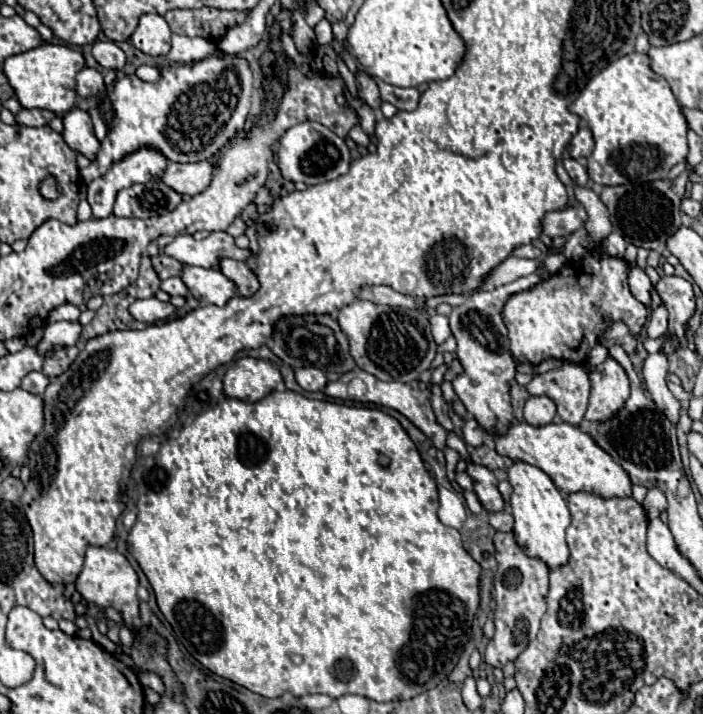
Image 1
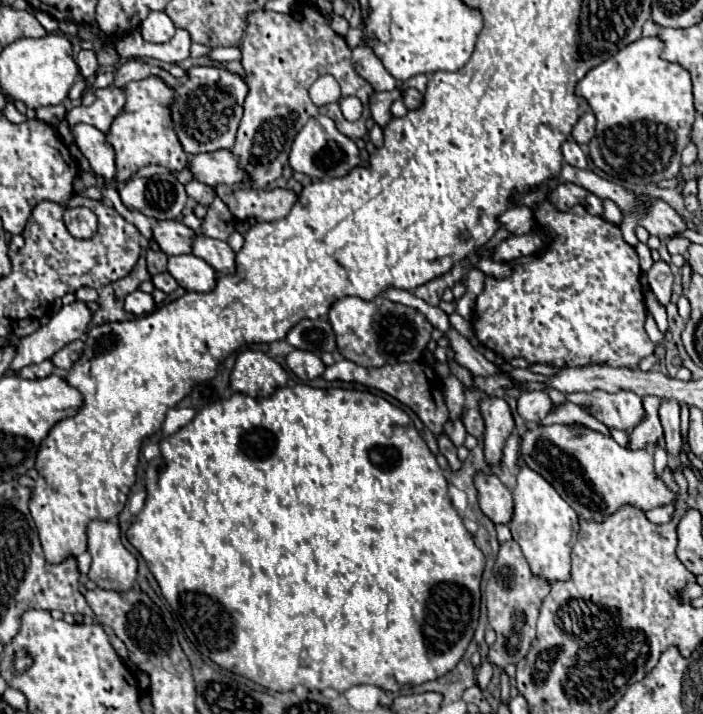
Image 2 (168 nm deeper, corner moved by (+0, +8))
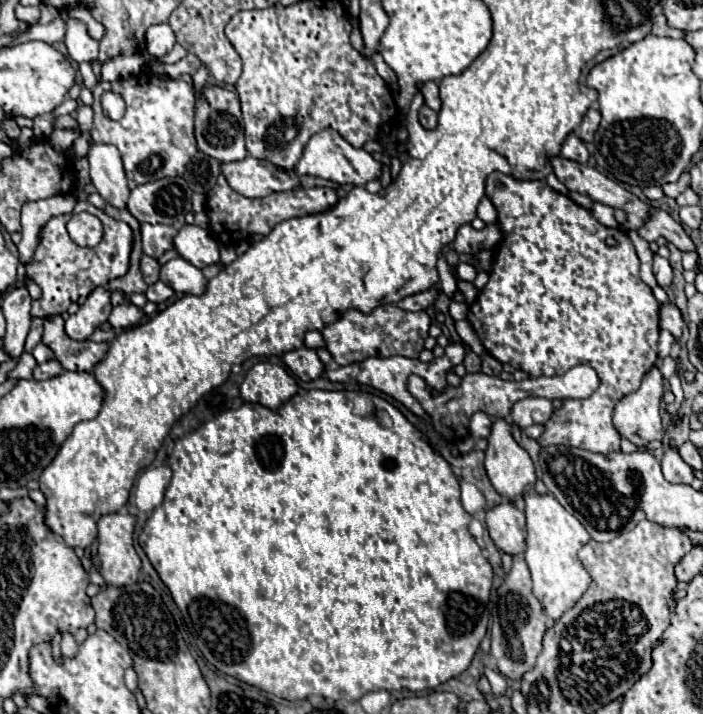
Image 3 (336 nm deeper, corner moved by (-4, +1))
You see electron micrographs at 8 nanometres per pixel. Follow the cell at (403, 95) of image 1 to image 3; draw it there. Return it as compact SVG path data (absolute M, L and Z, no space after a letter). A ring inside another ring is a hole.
M422 106L422 110L420 110L420 124L424 128L434 128L434 124L438 124L438 114L434 110L430 110L428 106Z

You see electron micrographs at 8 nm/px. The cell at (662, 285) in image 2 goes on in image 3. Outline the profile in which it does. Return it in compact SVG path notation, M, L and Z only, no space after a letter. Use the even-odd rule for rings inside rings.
M654 254L652 272L654 272L654 276L656 276L656 280L658 280L658 284L660 284L662 288L668 288L668 286L670 286L670 282L672 282L672 268L670 268L670 264L668 264L666 258Z

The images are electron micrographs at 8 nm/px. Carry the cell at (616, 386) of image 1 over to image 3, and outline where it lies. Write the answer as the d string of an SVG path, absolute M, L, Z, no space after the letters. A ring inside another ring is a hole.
M654 366L644 376L642 386L624 396L614 408L614 426L636 446L646 446L652 440L664 438L664 428L660 422L660 400L662 400L662 374Z

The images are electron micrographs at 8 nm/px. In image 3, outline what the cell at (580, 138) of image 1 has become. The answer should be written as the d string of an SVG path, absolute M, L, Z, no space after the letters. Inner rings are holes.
M590 108L590 110L586 112L586 116L582 118L582 124L580 124L574 132L576 132L578 138L582 138L584 142L590 142L590 140L594 138L594 132L596 132L598 124L600 124L600 112L598 112L596 108Z

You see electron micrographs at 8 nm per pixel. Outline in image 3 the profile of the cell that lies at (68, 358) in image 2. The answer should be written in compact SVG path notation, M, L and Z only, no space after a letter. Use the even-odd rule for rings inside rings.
M48 316L43 319L42 342L54 352L56 360L66 370L90 372L108 352L108 342L76 342L70 340L64 331L62 316Z

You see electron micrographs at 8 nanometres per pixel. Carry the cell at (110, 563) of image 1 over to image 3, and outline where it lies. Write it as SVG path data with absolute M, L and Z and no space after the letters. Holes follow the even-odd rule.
M114 512L114 514L106 514L98 520L98 558L102 564L102 578L106 580L106 584L112 586L124 586L124 584L134 584L138 582L138 574L140 574L140 558L134 550L134 524L136 524L136 516L128 514L128 512Z

